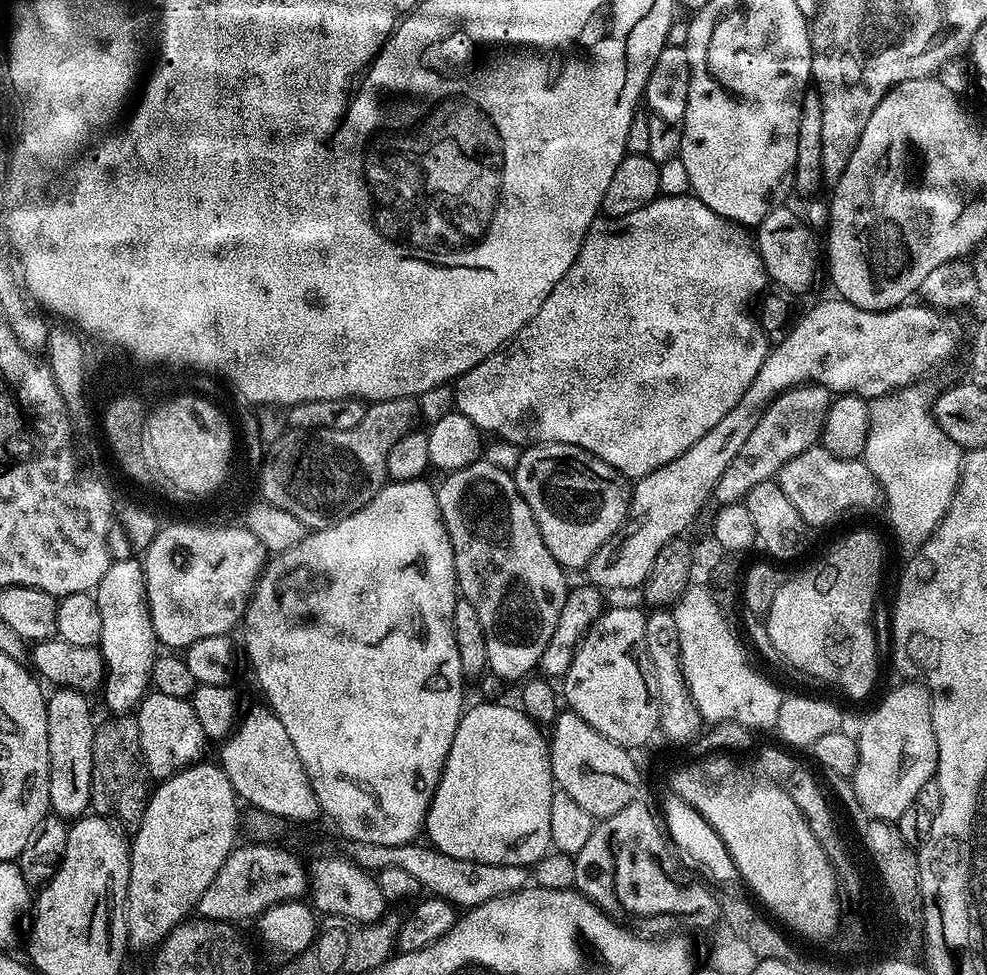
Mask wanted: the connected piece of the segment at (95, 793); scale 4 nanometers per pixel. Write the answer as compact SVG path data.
M126 714L119 720L121 721L97 731L92 743L92 803L90 808L95 815L103 816L106 820L132 830L139 824L148 805L150 777L144 768L135 715Z

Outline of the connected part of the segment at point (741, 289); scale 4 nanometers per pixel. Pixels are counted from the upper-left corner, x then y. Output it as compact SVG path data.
M691 194L686 196L659 195L646 206L642 206L642 210L634 210L634 214L598 218L588 227L588 233L582 242L582 250L578 250L578 258L574 262L574 266L570 266L570 270L566 270L566 274L560 279L558 286L554 286L554 290L550 290L546 302L542 302L542 306L538 306L538 314L534 314L534 318L530 318L530 322L526 322L526 326L522 326L522 330L518 330L518 334L509 344L504 345L503 348L496 351L490 358L483 360L478 366L471 368L466 374L462 374L454 382L455 411L462 413L466 418L470 418L470 422L474 422L474 426L480 429L481 433L493 432L494 435L501 436L508 444L520 444L519 446L569 444L570 446L578 446L582 450L594 454L614 470L618 470L624 475L625 480L629 482L638 481L646 474L654 474L654 470L658 470L658 466L666 466L666 462L674 462L674 458L678 458L678 454L686 454L686 450L690 450L690 446L694 446L694 442L698 442L698 438L702 438L702 434L714 430L714 426L718 426L718 422L722 422L722 418L726 418L726 414L730 414L730 410L734 410L734 406L738 406L738 398L742 398L742 394L746 394L750 382L754 382L758 370L762 370L762 362L768 357L770 351L769 337L750 315L750 308L748 312L748 303L752 299L753 303L765 291L764 284L767 285L768 283L768 274L764 271L764 263L760 253L756 251L756 245L749 229L714 214L714 210L710 210L710 206L706 206L697 196Z

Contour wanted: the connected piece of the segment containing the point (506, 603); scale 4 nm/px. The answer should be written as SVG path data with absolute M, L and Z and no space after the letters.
M477 458L473 464L447 473L448 476L436 488L436 501L450 534L450 546L454 550L454 570L459 595L478 614L482 622L482 634L486 638L487 671L501 677L504 682L523 681L527 672L536 672L542 654L554 638L554 626L570 591L566 570L546 550L542 542L540 524L534 518L530 506L520 496L511 471L503 472L485 458Z

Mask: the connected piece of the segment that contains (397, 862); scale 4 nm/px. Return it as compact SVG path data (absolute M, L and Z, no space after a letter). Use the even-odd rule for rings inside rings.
M413 842L386 846L380 843L360 843L353 849L352 859L360 868L371 872L395 866L409 871L419 881L421 887L435 897L443 898L455 907L469 909L492 901L494 898L515 895L525 890L530 882L528 868L498 866L494 863L470 862L469 859L451 858L442 854L430 844Z

